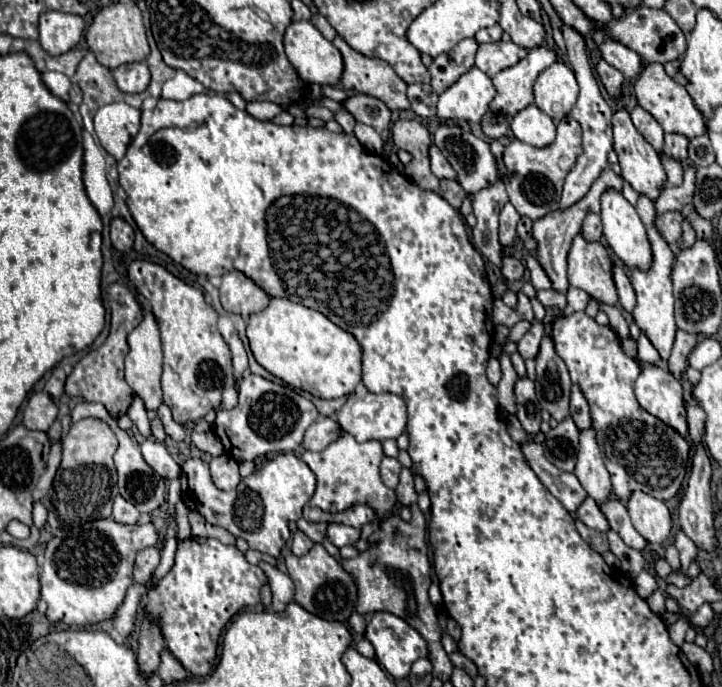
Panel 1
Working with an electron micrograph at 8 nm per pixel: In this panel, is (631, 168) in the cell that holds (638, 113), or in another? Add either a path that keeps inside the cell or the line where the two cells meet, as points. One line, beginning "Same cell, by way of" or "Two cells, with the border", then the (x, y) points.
Two cells, with the border (629, 113), (634, 127), (658, 153)

